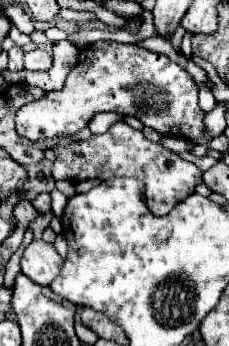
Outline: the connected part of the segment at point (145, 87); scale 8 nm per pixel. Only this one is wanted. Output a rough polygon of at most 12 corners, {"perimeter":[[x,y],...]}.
{"perimeter":[[95,41],[61,91],[17,111],[29,141],[99,111],[209,145],[195,79],[167,55]]}

